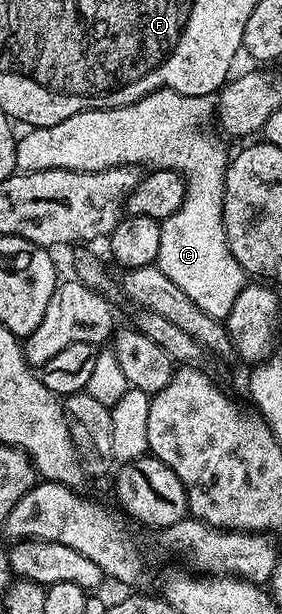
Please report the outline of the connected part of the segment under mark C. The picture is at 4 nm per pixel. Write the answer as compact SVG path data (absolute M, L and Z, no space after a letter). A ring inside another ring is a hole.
M163 87L161 91L155 91L154 93L150 93L146 97L142 97L138 101L134 101L130 105L126 105L125 107L111 107L110 109L98 109L97 111L83 111L82 113L74 113L74 117L66 117L66 121L58 121L58 125L50 125L49 127L33 127L31 129L25 130L25 135L22 134L17 138L16 141L16 165L17 168L21 172L27 173L29 171L45 171L46 169L66 169L68 171L105 171L106 169L110 169L111 167L136 167L137 165L141 165L140 163L149 163L147 166L152 169L163 169L166 171L176 171L179 175L184 177L184 200L182 201L182 205L178 209L178 213L174 213L170 217L166 217L162 220L160 228L162 229L162 245L160 246L160 257L158 260L158 266L162 269L162 273L166 273L166 277L170 277L170 281L174 281L174 285L178 285L178 289L182 289L182 293L186 293L186 297L190 297L190 301L194 301L203 309L206 313L210 313L210 317L214 317L215 319L219 319L221 321L227 320L228 314L230 313L230 305L234 305L234 297L238 297L238 293L242 293L242 289L246 286L246 273L242 269L242 265L238 265L238 261L232 254L230 253L230 249L228 248L228 238L226 237L226 233L224 232L224 174L228 172L228 165L230 162L230 151L227 151L224 148L225 140L221 138L219 134L215 130L208 131L208 126L214 123L214 103L211 98L207 95L183 95L182 93L178 93L177 91L171 91L170 89L166 89Z

